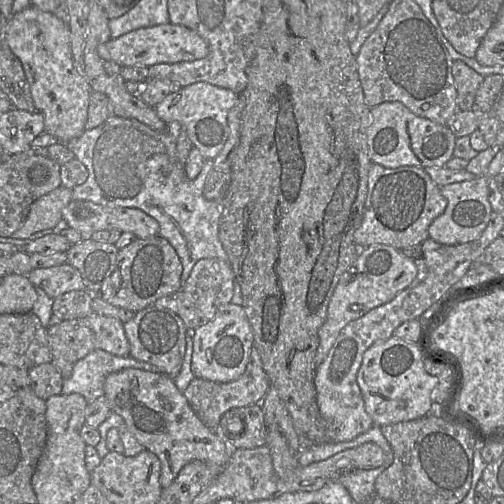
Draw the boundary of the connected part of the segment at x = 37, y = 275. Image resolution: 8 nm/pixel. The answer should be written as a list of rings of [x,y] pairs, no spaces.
[[[69,263],[33,269],[27,277],[35,287],[42,288],[52,299],[70,291],[86,289],[80,271]]]

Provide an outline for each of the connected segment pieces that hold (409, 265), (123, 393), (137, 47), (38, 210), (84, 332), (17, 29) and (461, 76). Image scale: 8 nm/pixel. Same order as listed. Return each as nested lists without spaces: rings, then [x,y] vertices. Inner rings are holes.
[[[383,244],[366,247],[351,267],[341,275],[330,299],[326,319],[318,331],[315,367],[326,358],[343,327],[371,309],[390,302],[399,292],[412,285],[417,274],[414,259],[405,257],[398,249]]]
[[[129,368],[111,373],[104,383],[106,396],[112,412],[119,414],[125,421],[129,431],[146,450],[154,453],[161,462],[160,485],[167,488],[176,478],[180,470],[194,460],[202,460],[224,467],[229,460],[231,448],[214,430],[207,427],[195,414],[184,393],[175,385],[172,378],[160,373]]]
[[[170,22],[133,30],[98,47],[101,58],[112,60],[121,67],[194,61],[205,57],[208,52],[208,44],[200,35],[188,27]]]
[[[60,186],[55,190],[51,191],[50,193],[42,196],[38,200],[36,200],[30,207],[30,211],[28,216],[22,226],[13,233],[11,236],[4,236],[4,237],[11,237],[16,239],[25,239],[30,237],[32,234],[43,231],[46,229],[54,228],[62,219],[62,212],[63,209],[73,200],[73,191],[72,189],[65,188]]]
[[[86,319],[65,320],[47,329],[52,364],[68,379],[74,365],[94,351],[95,336]]]
[[[34,5],[15,13],[7,26],[6,40],[12,52],[20,59],[36,110],[44,116],[45,132],[67,143],[83,134],[88,117],[88,107],[92,88],[84,75],[76,68],[71,50],[69,26],[54,13],[44,12]]]
[[[461,60],[453,61],[452,74],[457,90],[457,108],[467,111],[473,108],[477,90],[484,80],[484,76],[477,73]]]

